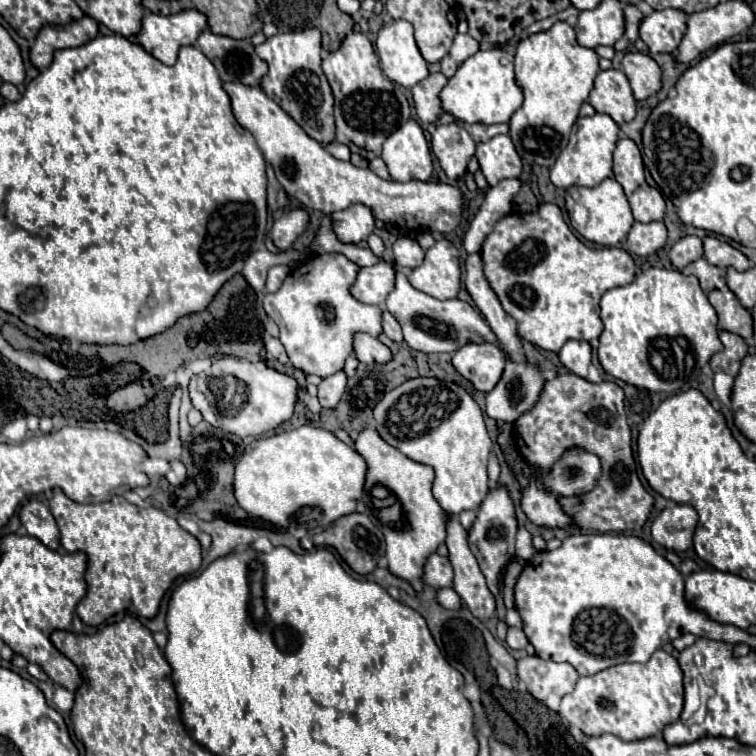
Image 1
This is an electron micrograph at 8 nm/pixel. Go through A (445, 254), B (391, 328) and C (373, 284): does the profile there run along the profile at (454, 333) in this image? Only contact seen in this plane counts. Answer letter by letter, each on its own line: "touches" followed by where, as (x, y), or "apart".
A: touches (425, 292)
B: touches (397, 322)
C: touches (393, 287)

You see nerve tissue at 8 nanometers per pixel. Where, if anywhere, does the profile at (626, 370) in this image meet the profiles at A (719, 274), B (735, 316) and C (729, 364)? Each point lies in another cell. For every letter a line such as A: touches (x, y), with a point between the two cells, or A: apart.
A: touches (697, 280)
B: touches (714, 309)
C: touches (718, 350)

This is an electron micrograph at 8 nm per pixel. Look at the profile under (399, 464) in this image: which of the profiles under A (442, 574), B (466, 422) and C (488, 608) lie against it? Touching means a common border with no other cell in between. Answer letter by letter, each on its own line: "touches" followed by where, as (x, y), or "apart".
A: touches (425, 563)
B: touches (417, 462)
C: touches (446, 529)

